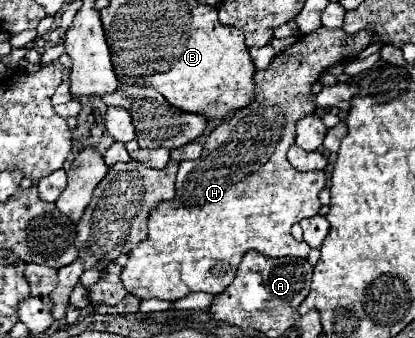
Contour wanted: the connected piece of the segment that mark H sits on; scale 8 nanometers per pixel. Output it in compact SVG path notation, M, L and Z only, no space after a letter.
M343 28L303 34L293 46L279 52L265 70L255 72L255 92L257 100L243 110L233 112L229 120L223 120L207 138L205 150L199 160L187 160L179 164L177 172L177 194L171 202L159 202L147 220L147 240L141 240L131 252L129 260L121 270L121 282L129 294L147 300L159 298L175 302L191 292L221 294L229 282L235 278L237 266L245 252L257 250L269 258L307 258L309 244L297 242L291 236L291 226L303 218L319 214L321 202L319 192L325 188L325 172L299 172L287 160L289 146L295 144L295 124L307 114L315 112L311 84L331 68L333 64L343 64L353 60L363 48L375 40L375 28L365 28L357 34L345 34Z

